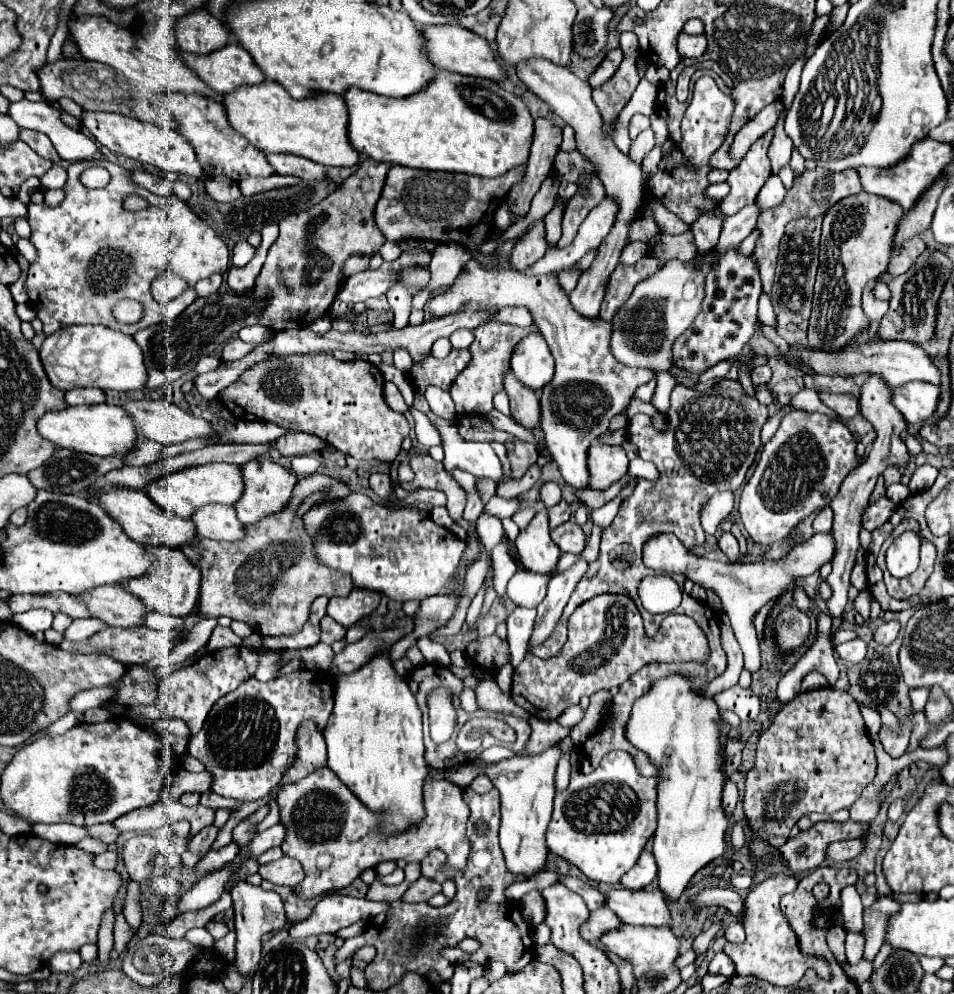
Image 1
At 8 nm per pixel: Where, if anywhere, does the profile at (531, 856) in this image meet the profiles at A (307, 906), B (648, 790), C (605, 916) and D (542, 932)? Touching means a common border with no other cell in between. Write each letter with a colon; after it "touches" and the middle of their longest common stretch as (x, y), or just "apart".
A: apart
B: touches (549, 823)
C: apart
D: apart

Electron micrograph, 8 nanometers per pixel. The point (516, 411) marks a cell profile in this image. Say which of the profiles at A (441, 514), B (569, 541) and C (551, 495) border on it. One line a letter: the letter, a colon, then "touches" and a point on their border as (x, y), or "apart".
A: apart
B: apart
C: apart

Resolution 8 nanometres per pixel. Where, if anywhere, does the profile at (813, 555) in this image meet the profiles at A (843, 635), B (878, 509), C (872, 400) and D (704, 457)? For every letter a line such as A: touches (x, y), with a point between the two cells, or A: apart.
A: apart
B: apart
C: touches (835, 544)
D: touches (658, 535)

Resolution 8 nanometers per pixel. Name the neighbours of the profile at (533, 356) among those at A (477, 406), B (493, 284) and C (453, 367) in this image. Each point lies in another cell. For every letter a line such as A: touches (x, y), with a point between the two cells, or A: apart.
A: touches (517, 344)
B: touches (553, 359)
C: apart

